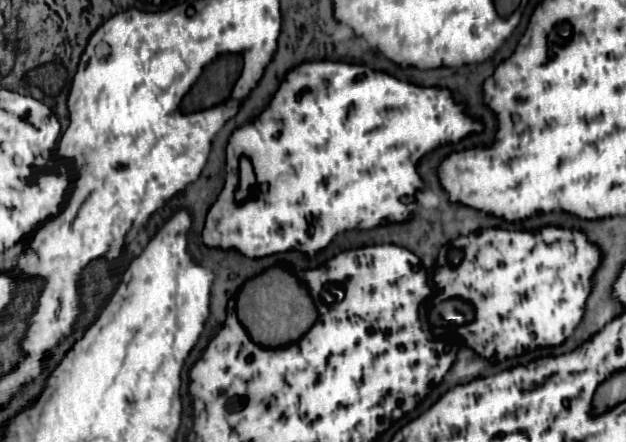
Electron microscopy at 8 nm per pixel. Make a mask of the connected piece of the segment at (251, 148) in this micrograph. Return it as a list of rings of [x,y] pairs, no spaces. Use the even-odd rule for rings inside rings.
[[[302,63],[296,69],[292,69],[282,85],[278,87],[278,91],[274,93],[270,105],[250,123],[238,127],[232,135],[230,141],[226,145],[226,169],[228,177],[224,179],[224,187],[220,191],[220,195],[216,197],[216,201],[212,203],[208,215],[206,215],[206,223],[202,229],[202,241],[208,249],[236,249],[240,251],[244,257],[250,259],[258,259],[258,257],[268,257],[274,253],[286,253],[286,251],[300,251],[306,253],[310,257],[314,257],[318,251],[322,251],[324,247],[328,247],[340,233],[352,231],[352,229],[372,229],[376,225],[382,223],[396,223],[396,221],[404,221],[410,217],[410,211],[414,209],[414,197],[418,193],[418,189],[422,187],[422,181],[416,173],[416,163],[422,157],[422,153],[432,151],[438,145],[450,143],[450,141],[460,141],[462,137],[466,137],[472,131],[482,131],[482,125],[478,121],[472,121],[470,117],[464,115],[464,107],[452,101],[452,95],[448,89],[436,89],[436,87],[416,87],[412,83],[404,83],[398,81],[394,77],[390,77],[388,73],[382,71],[374,71],[370,67],[364,65],[350,65],[350,63]],[[240,155],[246,155],[252,161],[254,173],[256,173],[256,187],[252,189],[252,195],[248,201],[238,203],[235,200],[235,193],[239,186],[239,160]]]

